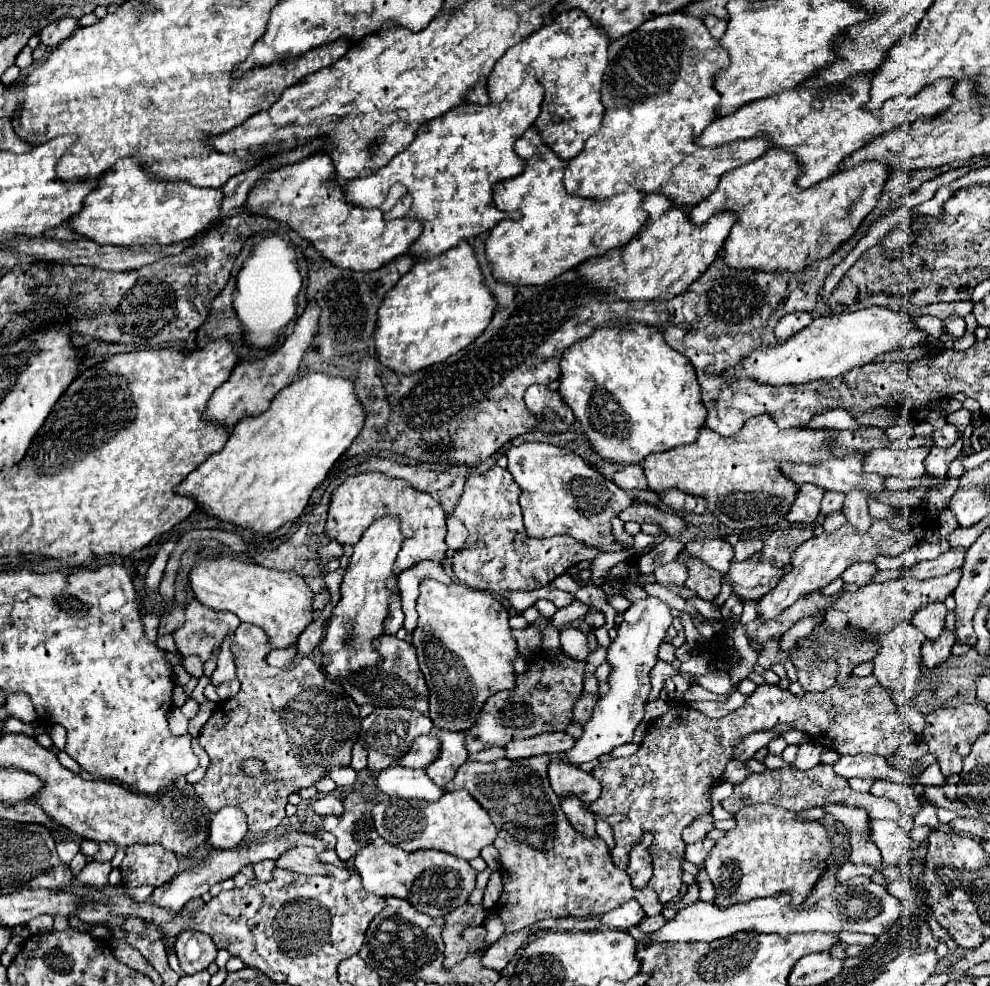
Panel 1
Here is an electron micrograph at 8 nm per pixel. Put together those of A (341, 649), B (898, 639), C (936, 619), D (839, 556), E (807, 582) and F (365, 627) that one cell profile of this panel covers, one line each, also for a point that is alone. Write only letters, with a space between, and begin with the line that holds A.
A F
B
C
D E

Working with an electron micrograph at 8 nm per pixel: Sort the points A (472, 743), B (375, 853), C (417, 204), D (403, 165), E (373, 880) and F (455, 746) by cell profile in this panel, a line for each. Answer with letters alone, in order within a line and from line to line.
A
B E
C D
F

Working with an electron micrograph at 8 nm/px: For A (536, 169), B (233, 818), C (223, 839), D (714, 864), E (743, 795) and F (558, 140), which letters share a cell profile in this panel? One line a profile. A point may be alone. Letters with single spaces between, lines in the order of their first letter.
A
B C
D
E
F

